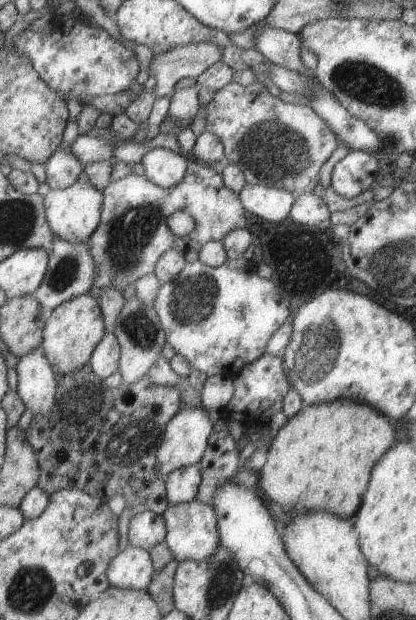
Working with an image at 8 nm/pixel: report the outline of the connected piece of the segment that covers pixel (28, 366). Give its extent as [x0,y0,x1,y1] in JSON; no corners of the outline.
[16,347,58,416]

